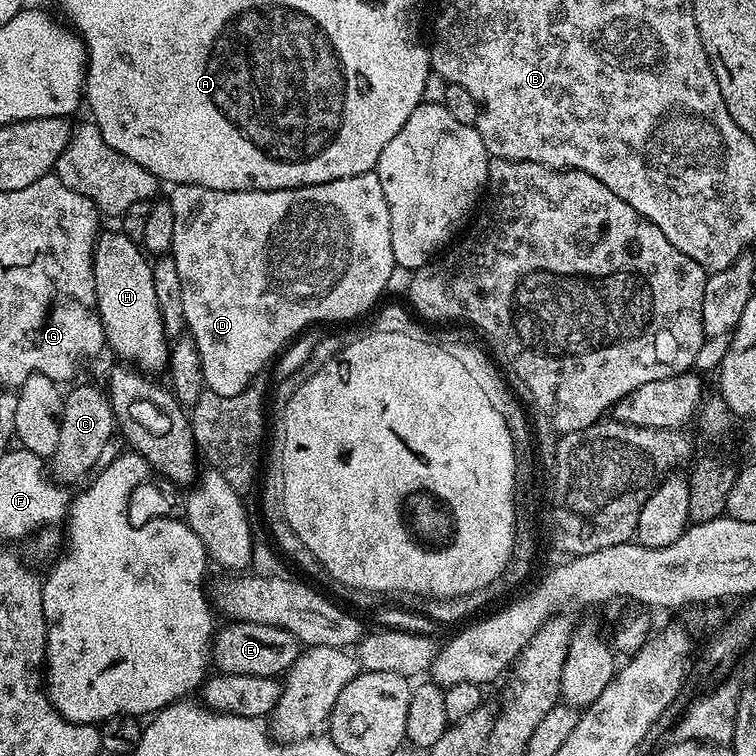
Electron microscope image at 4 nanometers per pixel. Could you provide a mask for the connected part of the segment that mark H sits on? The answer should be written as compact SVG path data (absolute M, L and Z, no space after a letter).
M105 231L96 237L94 250L94 282L96 283L96 308L104 327L104 338L109 349L121 356L125 365L145 374L165 371L169 363L170 339L163 330L157 295L152 281L149 257L137 241L123 231Z

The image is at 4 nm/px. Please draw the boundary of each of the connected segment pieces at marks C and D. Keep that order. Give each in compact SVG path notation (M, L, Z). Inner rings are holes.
M80 384L72 393L69 391L64 397L58 446L50 457L50 472L55 482L59 485L75 486L74 484L88 471L91 473L105 459L104 447L107 446L112 432L114 436L115 428L116 419L103 387L95 388L92 384Z
M373 170L354 178L338 178L325 184L311 184L305 188L283 188L269 192L223 192L210 190L197 184L177 184L171 189L174 214L174 242L171 258L177 264L182 288L182 314L185 316L187 335L192 336L201 356L204 387L214 394L233 396L242 394L261 375L264 367L271 365L281 355L282 349L293 338L299 337L309 326L323 320L352 320L368 312L380 295L385 295L390 272L396 267L394 246L390 246L390 210L386 206L386 194L382 194L382 182Z

